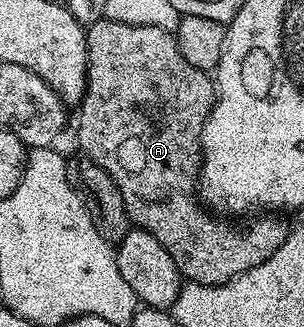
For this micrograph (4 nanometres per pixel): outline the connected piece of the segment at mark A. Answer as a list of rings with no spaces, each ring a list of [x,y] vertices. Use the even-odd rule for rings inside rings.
[[[103,17],[99,22],[93,22],[92,25],[85,27],[87,40],[87,74],[86,90],[83,92],[80,109],[78,114],[78,142],[82,145],[81,153],[85,157],[92,159],[120,188],[120,196],[124,196],[124,208],[128,212],[131,223],[139,230],[147,230],[176,260],[176,268],[182,273],[183,279],[191,282],[199,282],[205,286],[219,286],[225,282],[231,282],[236,276],[256,268],[256,264],[264,264],[284,244],[288,233],[288,226],[282,222],[277,222],[277,217],[266,216],[270,218],[258,218],[255,222],[250,222],[247,226],[229,226],[226,222],[221,222],[221,217],[204,209],[199,195],[196,193],[196,187],[200,182],[200,171],[202,169],[202,129],[206,123],[206,118],[210,115],[210,109],[214,106],[216,97],[216,87],[212,81],[211,75],[200,68],[192,68],[184,56],[180,56],[178,39],[171,31],[155,26],[141,26],[140,24],[124,24],[108,17]]]

